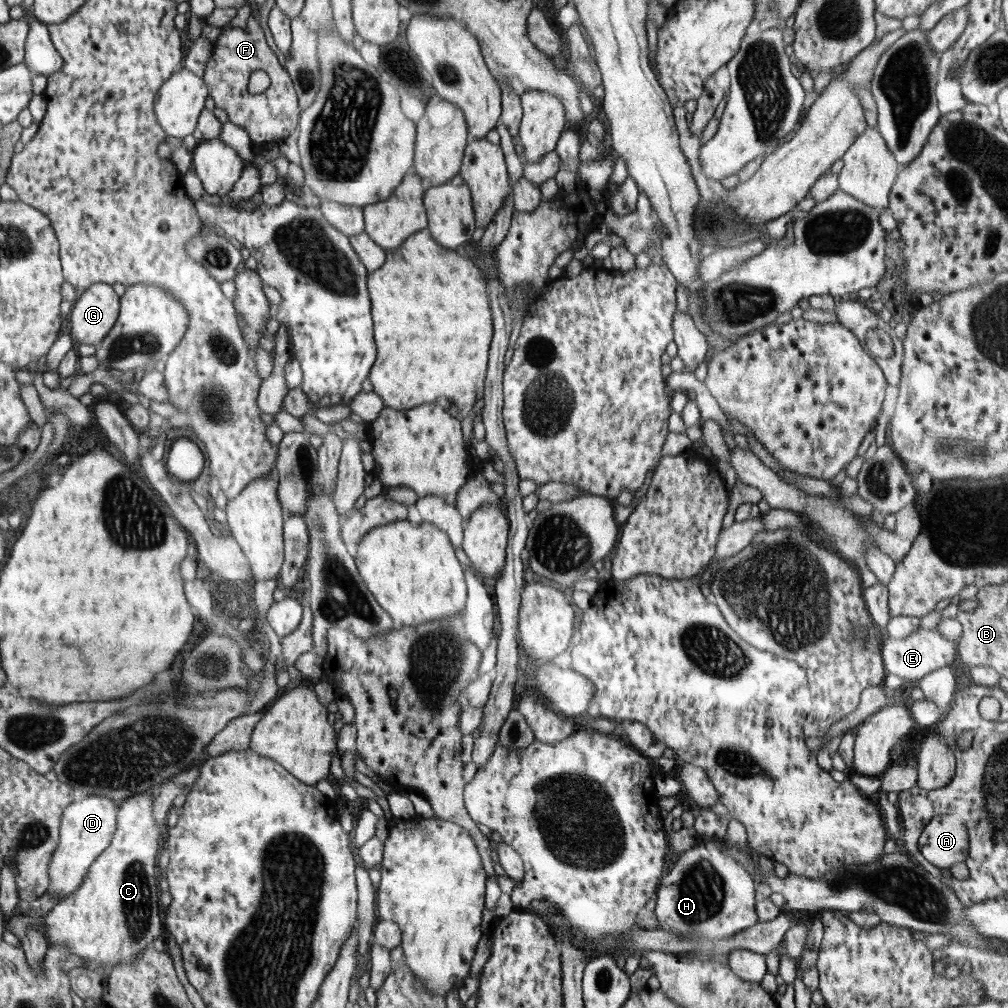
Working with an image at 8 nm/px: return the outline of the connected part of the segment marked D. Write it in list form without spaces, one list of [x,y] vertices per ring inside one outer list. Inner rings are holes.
[[[86,795],[75,798],[62,814],[60,820],[60,842],[52,860],[48,864],[48,876],[50,876],[49,892],[57,894],[59,900],[72,894],[84,883],[89,874],[90,865],[113,842],[114,830],[116,830],[116,802],[104,796]]]

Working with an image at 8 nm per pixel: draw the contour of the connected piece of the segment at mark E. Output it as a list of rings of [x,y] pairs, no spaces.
[[[918,628],[906,638],[892,638],[882,635],[881,653],[886,674],[900,676],[902,680],[923,679],[939,668],[951,665],[956,658],[956,644],[946,640],[937,628]]]

